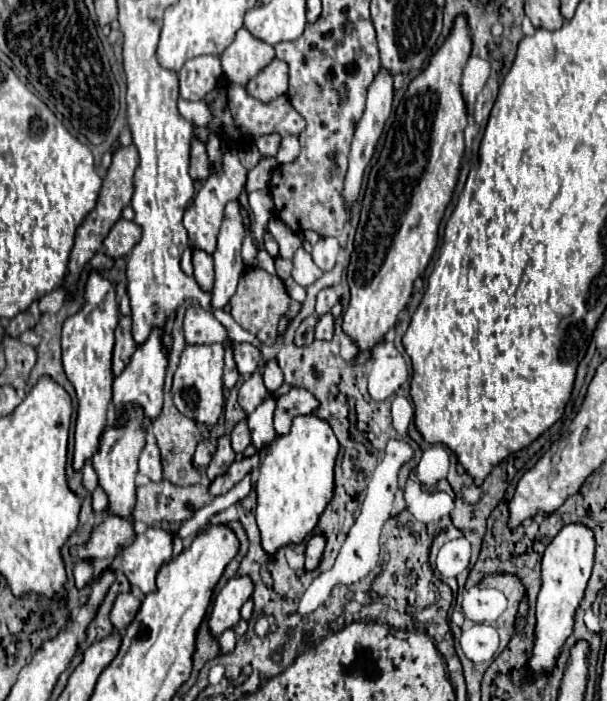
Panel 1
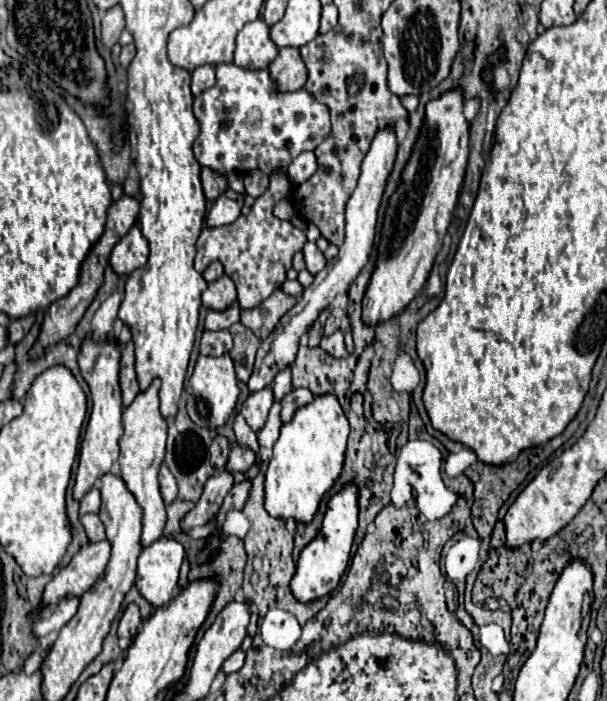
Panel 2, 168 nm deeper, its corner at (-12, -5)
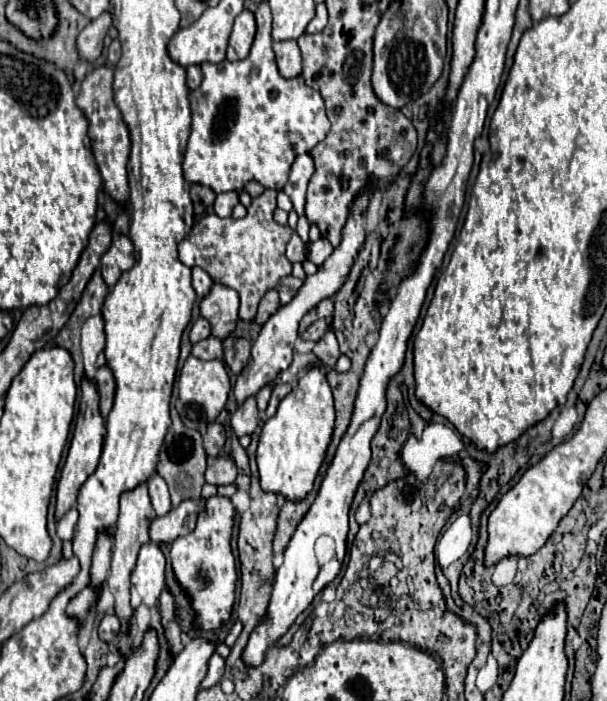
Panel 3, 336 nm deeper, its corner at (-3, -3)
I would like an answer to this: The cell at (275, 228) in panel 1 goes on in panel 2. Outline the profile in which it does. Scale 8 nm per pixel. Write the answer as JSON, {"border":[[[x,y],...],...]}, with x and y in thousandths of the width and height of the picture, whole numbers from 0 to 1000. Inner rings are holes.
{"border":[[[451,248],[445,254],[445,268],[428,282],[422,282],[415,302],[409,308],[395,308],[389,317],[362,325],[336,325],[323,345],[323,368],[320,382],[336,388],[346,374],[362,371],[369,389],[376,392],[392,411],[392,434],[399,442],[422,439],[432,428],[438,428],[451,414],[458,414],[471,388],[481,382],[484,359],[498,357],[504,348],[501,328],[481,322],[478,317],[465,317],[451,308],[455,285],[465,285],[478,271],[478,257],[471,248]]]}

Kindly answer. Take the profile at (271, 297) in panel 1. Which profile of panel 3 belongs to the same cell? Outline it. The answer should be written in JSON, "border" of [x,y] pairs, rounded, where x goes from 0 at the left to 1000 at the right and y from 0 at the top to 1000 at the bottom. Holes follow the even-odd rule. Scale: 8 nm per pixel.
{"border":[[[443,414],[443,417],[430,425],[430,431],[427,431],[427,442],[423,442],[417,459],[420,459],[423,465],[433,465],[433,462],[440,459],[440,454],[443,454],[453,442],[460,442],[460,437],[463,437],[463,428],[460,428],[456,414]]]}

